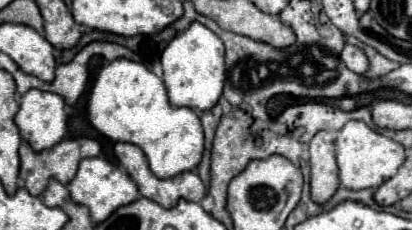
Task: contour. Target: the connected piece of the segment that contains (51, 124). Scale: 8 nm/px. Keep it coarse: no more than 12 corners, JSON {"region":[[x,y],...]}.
{"region":[[30,89],[16,125],[34,151],[66,133],[64,99]]}

